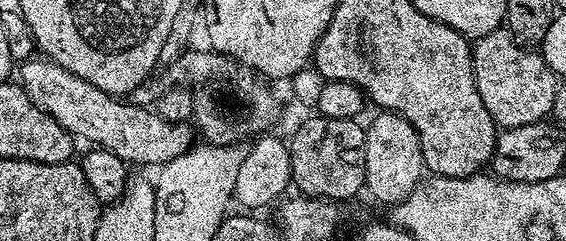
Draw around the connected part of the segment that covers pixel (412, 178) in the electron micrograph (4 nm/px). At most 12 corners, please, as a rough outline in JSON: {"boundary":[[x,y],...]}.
{"boundary":[[400,114],[367,123],[367,193],[394,208],[426,177]]}

